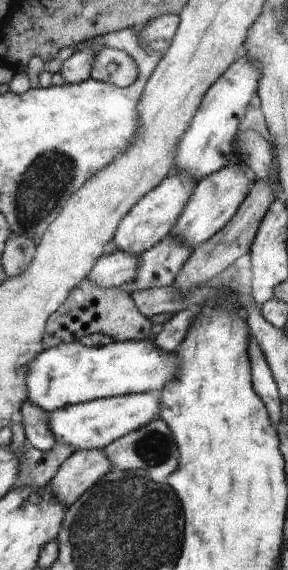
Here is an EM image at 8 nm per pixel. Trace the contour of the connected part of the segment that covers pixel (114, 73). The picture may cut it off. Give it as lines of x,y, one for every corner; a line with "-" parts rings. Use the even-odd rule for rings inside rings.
114,45
97,52
90,79
117,87
129,87
135,83
138,67
131,53
116,49

